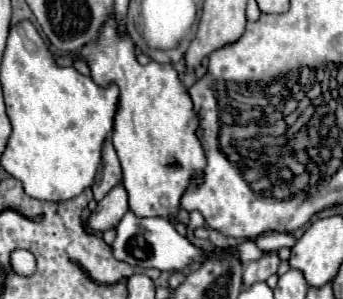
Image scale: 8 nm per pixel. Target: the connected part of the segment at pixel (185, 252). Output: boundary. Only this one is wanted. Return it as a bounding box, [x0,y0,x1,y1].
[113,211,207,271]

